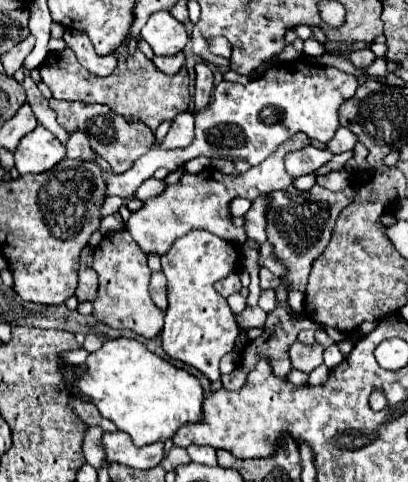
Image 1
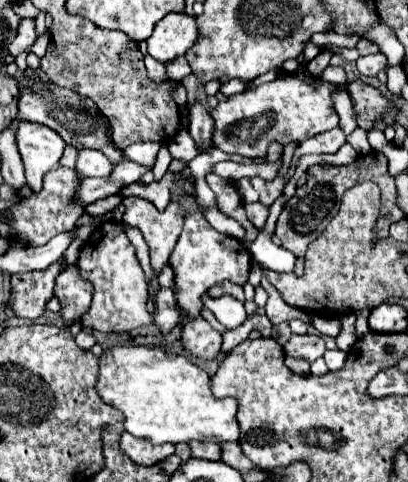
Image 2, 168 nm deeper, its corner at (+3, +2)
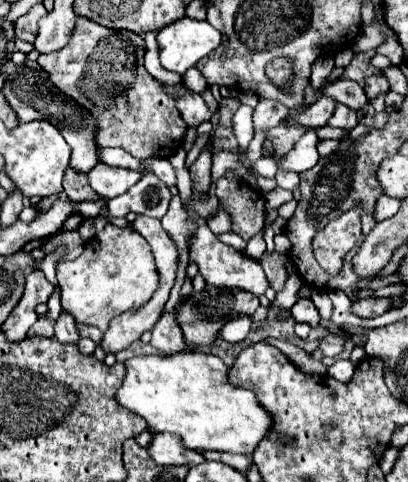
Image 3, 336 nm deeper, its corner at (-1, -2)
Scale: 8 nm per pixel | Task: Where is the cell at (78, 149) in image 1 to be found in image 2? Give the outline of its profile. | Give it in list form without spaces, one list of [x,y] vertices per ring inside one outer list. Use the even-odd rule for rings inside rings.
[[[83,148],[83,150],[77,152],[77,164],[75,164],[75,168],[83,176],[107,176],[107,174],[111,174],[113,164],[99,150]]]

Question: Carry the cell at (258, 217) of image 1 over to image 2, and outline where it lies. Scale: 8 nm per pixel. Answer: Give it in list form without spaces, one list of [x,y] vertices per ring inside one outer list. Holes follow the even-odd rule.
[[[281,176],[281,178],[275,178],[271,182],[265,182],[261,178],[249,178],[251,180],[251,186],[259,192],[259,202],[263,206],[271,206],[281,194],[283,194],[283,188],[287,184],[287,176]]]

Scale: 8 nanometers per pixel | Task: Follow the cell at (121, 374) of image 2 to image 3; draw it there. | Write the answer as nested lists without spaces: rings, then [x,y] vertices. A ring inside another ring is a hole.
[[[191,350],[191,352],[179,352],[175,356],[139,356],[127,360],[125,366],[127,366],[127,376],[117,392],[119,404],[129,408],[137,416],[145,418],[149,428],[157,432],[179,434],[187,448],[221,450],[221,452],[251,456],[253,450],[259,446],[259,440],[263,440],[275,426],[275,420],[271,418],[271,414],[267,414],[267,410],[259,404],[257,396],[251,390],[235,386],[227,380],[229,368],[215,354]]]

